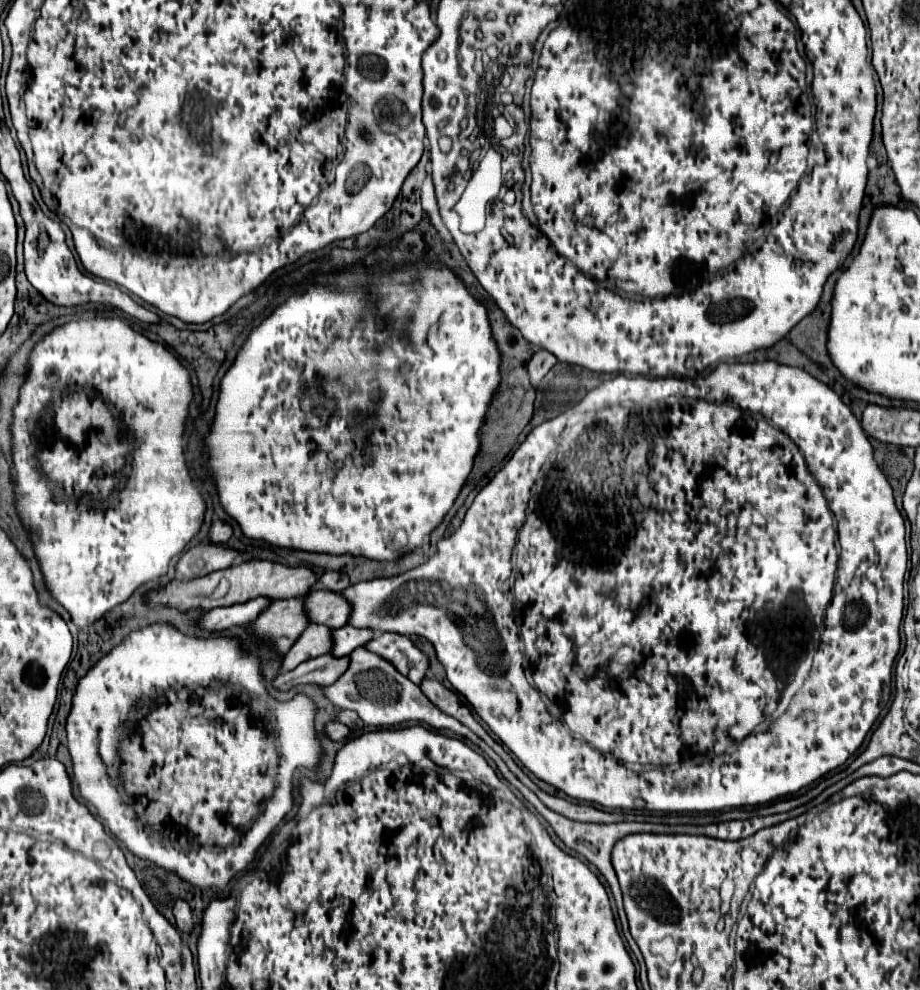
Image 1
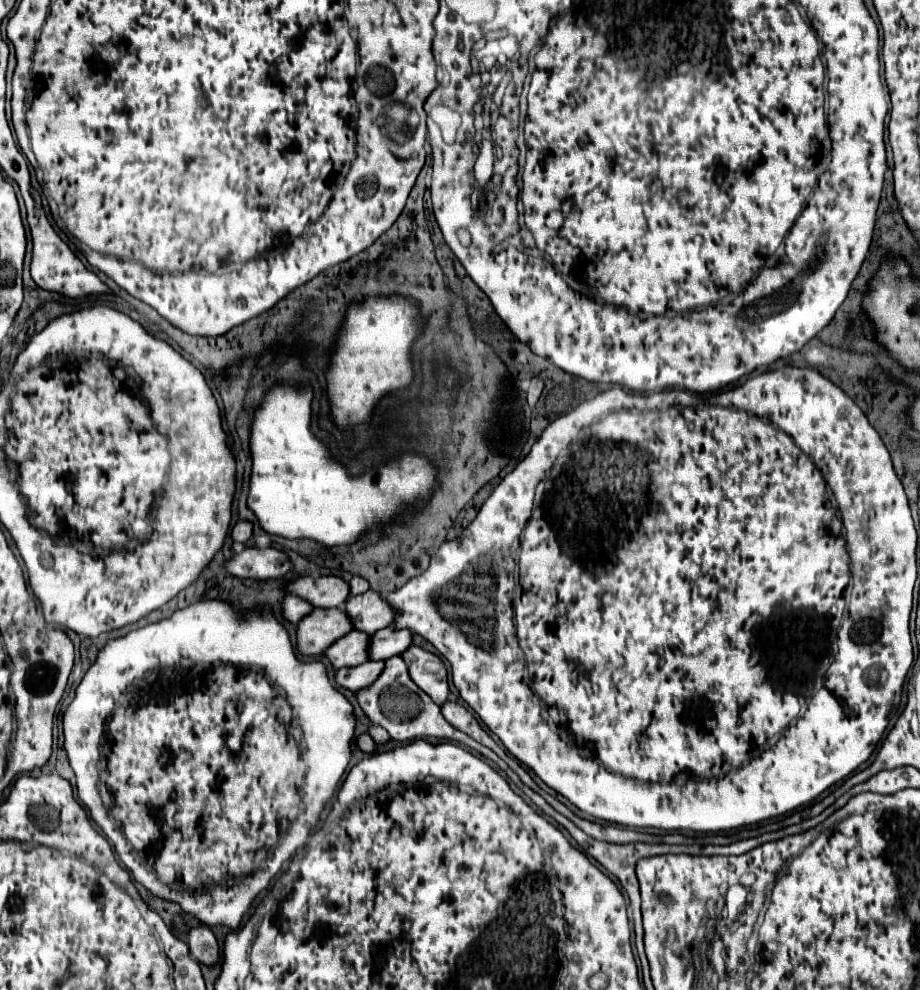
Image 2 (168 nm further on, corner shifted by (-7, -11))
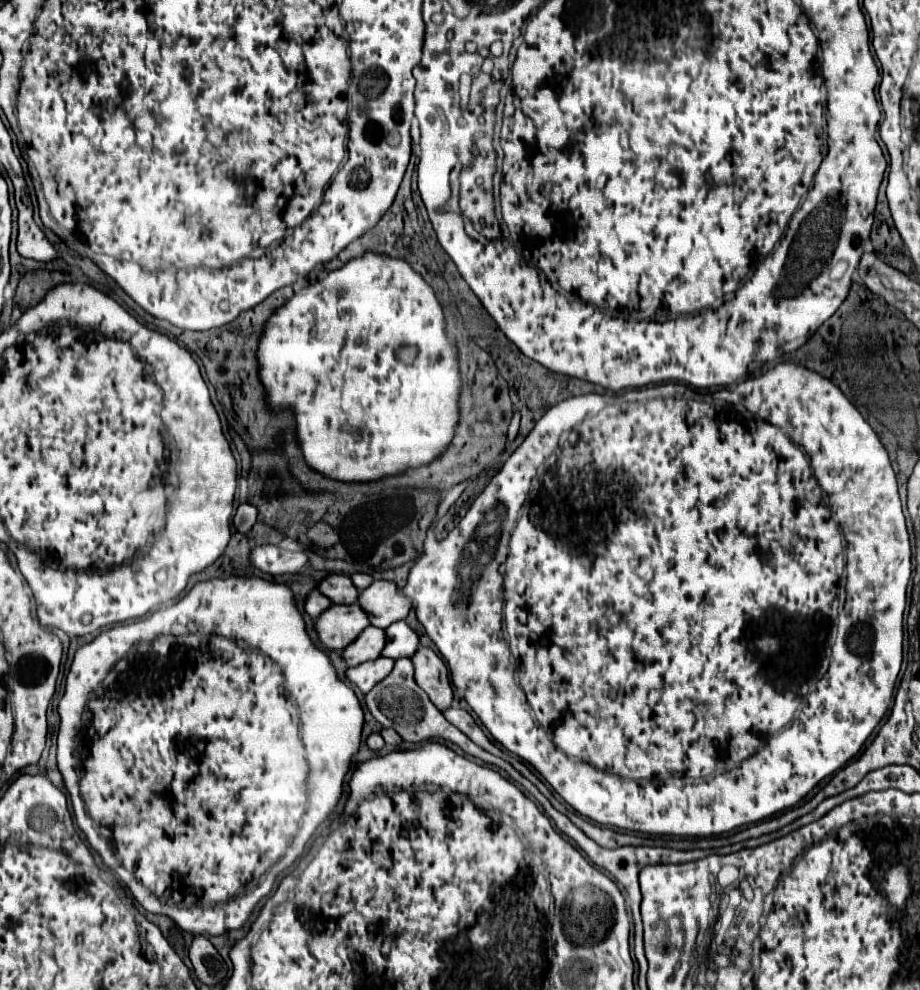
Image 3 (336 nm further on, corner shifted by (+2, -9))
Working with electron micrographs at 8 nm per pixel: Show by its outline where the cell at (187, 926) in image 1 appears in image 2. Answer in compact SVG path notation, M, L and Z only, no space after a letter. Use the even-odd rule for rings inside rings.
M195 926L189 932L187 944L189 944L191 956L195 960L199 960L207 966L213 966L219 962L219 944L207 926Z

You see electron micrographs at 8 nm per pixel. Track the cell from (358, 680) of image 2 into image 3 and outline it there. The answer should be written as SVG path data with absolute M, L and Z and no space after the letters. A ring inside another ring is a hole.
M376 658L376 660L370 660L366 664L360 664L360 666L354 666L354 668L348 668L348 678L352 684L356 684L362 692L370 692L374 688L374 684L382 682L390 670L394 668L394 660L392 658Z

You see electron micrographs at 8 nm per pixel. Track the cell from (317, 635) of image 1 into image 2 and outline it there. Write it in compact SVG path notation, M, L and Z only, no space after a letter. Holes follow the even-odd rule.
M351 630L347 636L331 644L331 648L327 648L327 652L323 654L329 658L335 670L343 666L359 666L367 660L367 642L369 642L369 634Z

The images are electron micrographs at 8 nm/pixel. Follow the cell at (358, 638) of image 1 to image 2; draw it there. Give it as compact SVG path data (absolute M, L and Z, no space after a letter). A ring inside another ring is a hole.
M383 628L371 634L371 660L387 660L391 656L399 656L411 646L411 632L409 630L391 630Z

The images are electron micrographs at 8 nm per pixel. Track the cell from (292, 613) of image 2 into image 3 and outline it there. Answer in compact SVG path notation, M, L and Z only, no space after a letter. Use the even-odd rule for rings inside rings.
M314 590L314 592L310 592L310 596L306 598L304 610L308 612L308 616L318 618L318 616L320 616L322 612L326 612L330 606L332 606L332 602L330 602L324 594L320 594L318 590Z

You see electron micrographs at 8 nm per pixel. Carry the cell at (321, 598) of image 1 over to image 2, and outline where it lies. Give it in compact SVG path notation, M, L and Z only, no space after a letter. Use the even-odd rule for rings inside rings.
M365 592L351 596L345 602L345 612L351 616L351 624L359 632L377 632L393 622L393 610L377 592Z

